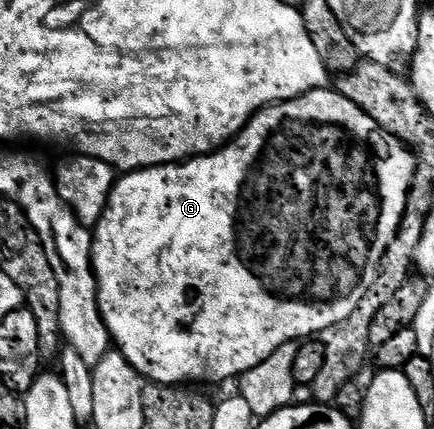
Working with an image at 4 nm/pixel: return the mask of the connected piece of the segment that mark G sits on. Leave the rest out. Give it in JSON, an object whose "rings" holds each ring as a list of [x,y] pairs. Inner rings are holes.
{"rings":[[[328,86],[261,109],[234,140],[205,156],[126,173],[111,192],[103,217],[94,225],[91,242],[91,264],[99,283],[99,309],[114,347],[150,383],[191,386],[202,380],[234,381],[265,362],[281,346],[330,333],[360,306],[377,278],[385,252],[402,224],[415,167],[416,153],[410,147],[383,130],[361,106],[353,106],[349,98]]]}

